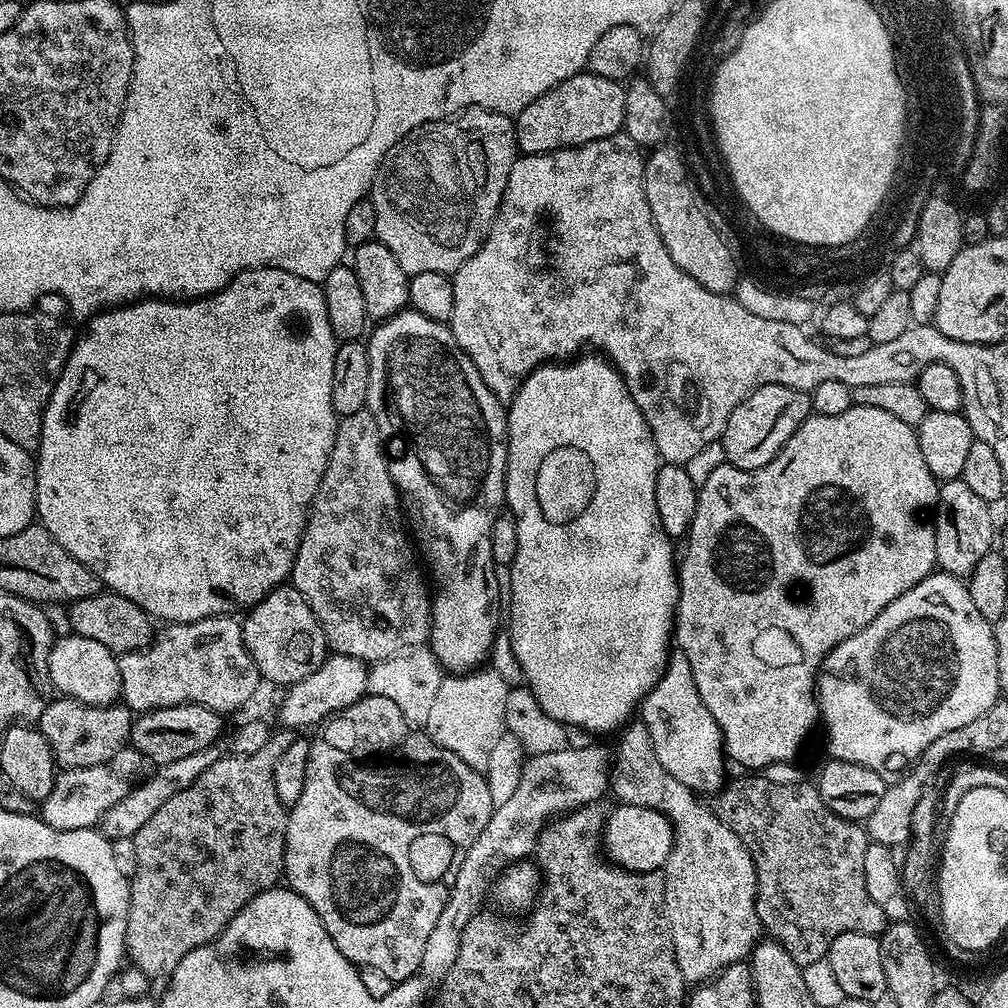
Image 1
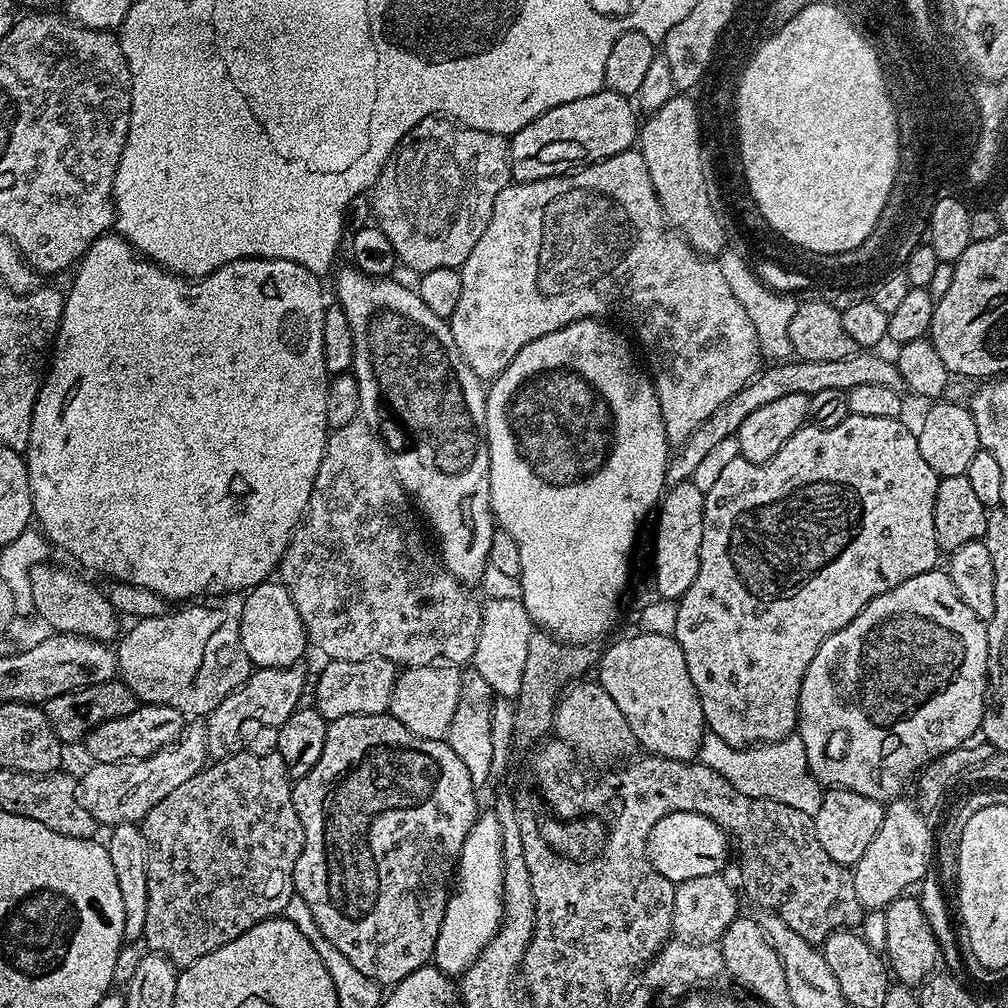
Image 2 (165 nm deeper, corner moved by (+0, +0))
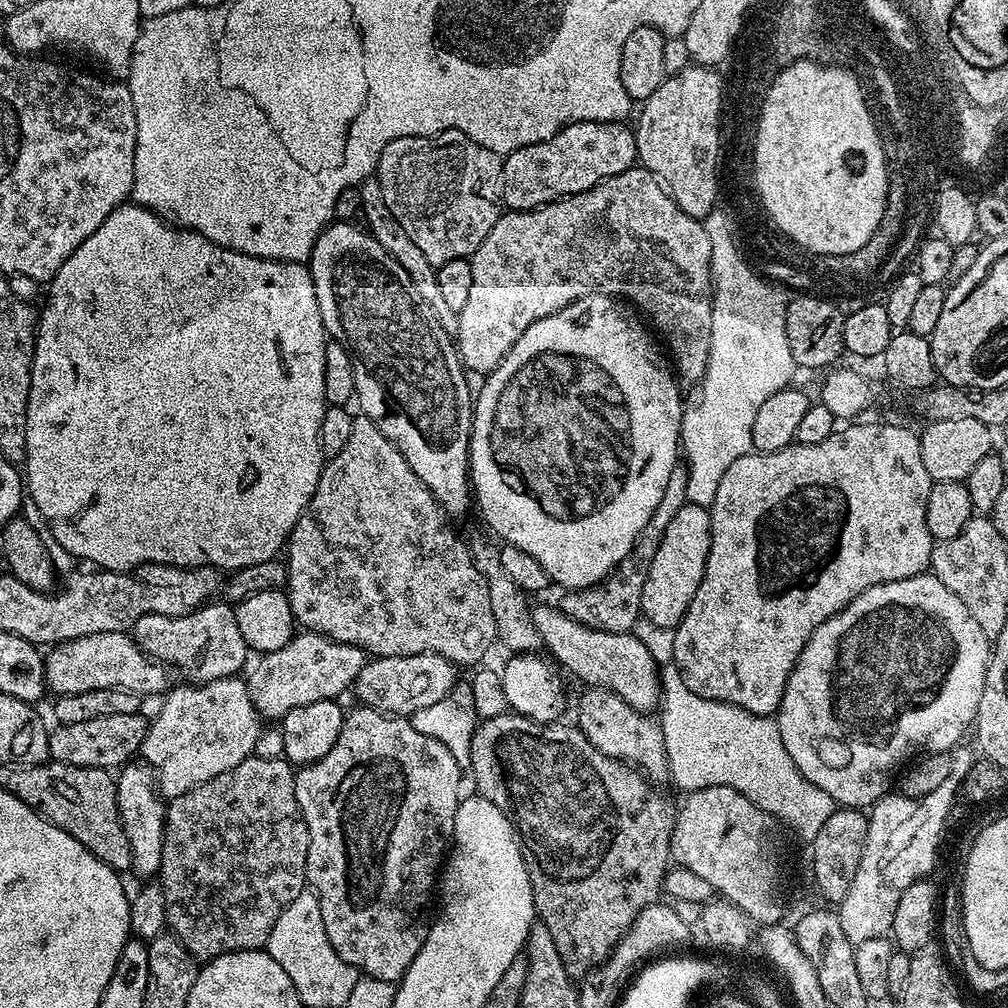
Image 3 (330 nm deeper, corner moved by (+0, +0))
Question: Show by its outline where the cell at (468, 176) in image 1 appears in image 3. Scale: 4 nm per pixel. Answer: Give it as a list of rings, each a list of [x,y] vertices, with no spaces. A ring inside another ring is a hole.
[[[451,128],[445,132],[440,132],[436,136],[411,136],[410,138],[398,138],[394,142],[390,142],[390,146],[386,146],[386,150],[382,150],[375,175],[379,179],[380,189],[386,198],[386,206],[390,206],[390,211],[394,213],[394,218],[398,218],[402,230],[406,230],[406,234],[410,234],[410,239],[418,245],[418,250],[422,250],[422,254],[426,254],[426,258],[431,264],[439,266],[446,262],[469,259],[476,253],[478,246],[482,246],[482,238],[486,238],[486,234],[490,234],[490,230],[494,230],[494,222],[498,222],[498,218],[502,215],[503,169],[504,161],[498,153],[486,150],[486,146],[478,146],[478,142],[466,138],[466,134],[462,134],[458,129]]]

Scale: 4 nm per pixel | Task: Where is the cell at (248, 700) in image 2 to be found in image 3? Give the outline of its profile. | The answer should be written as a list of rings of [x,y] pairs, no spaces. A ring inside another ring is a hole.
[[[300,630],[290,642],[286,642],[286,646],[282,646],[282,650],[265,652],[257,660],[260,661],[257,662],[256,669],[246,676],[248,693],[256,711],[265,721],[279,722],[297,706],[310,706],[310,702],[336,700],[347,688],[349,691],[355,685],[358,674],[364,669],[366,654],[361,648],[356,648],[352,644],[343,644],[317,632]]]

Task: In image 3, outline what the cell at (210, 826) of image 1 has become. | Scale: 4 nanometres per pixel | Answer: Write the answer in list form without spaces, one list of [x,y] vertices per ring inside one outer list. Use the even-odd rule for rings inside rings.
[[[253,754],[238,762],[238,766],[210,778],[210,782],[202,782],[186,790],[186,794],[171,797],[164,813],[164,845],[158,873],[158,883],[165,894],[165,918],[171,935],[177,936],[189,954],[200,962],[210,961],[227,952],[263,949],[270,938],[270,930],[274,930],[274,922],[278,922],[278,914],[282,914],[282,910],[286,910],[286,906],[290,906],[290,902],[294,902],[294,898],[298,898],[298,894],[305,891],[308,878],[306,854],[309,850],[310,834],[296,801],[296,772],[293,765],[283,758],[258,758]]]

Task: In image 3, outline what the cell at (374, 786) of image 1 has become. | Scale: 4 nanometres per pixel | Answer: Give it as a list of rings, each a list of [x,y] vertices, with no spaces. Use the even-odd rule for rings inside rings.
[[[356,706],[353,712],[349,711],[345,715],[342,734],[338,734],[338,742],[334,742],[334,747],[330,754],[326,754],[326,758],[313,764],[305,764],[296,772],[296,801],[310,834],[310,850],[306,854],[307,883],[320,899],[322,922],[326,922],[326,938],[330,938],[330,946],[334,946],[342,962],[354,966],[356,971],[363,975],[399,982],[406,974],[410,962],[418,958],[418,950],[422,950],[426,942],[430,927],[428,903],[432,900],[432,888],[434,892],[446,860],[446,849],[452,839],[456,811],[462,799],[460,772],[462,765],[454,762],[454,754],[450,754],[450,750],[446,750],[442,742],[426,738],[426,734],[418,734],[411,719],[389,716],[387,712],[379,712],[377,708],[363,706]]]

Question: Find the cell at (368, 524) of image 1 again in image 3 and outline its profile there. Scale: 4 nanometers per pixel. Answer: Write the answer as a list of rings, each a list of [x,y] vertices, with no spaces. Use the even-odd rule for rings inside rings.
[[[356,414],[353,415],[352,421],[354,427],[350,438],[346,441],[346,446],[342,446],[342,450],[338,450],[338,454],[331,456],[321,467],[316,492],[304,507],[304,512],[298,518],[294,530],[288,535],[286,591],[297,625],[301,629],[317,632],[343,644],[352,644],[373,657],[409,656],[429,652],[438,654],[457,666],[479,665],[481,663],[479,660],[487,654],[488,647],[497,643],[496,623],[494,622],[494,610],[490,610],[490,590],[486,586],[486,578],[472,560],[471,547],[466,540],[464,544],[463,538],[448,525],[450,520],[444,509],[434,498],[434,494],[430,494],[430,490],[422,482],[422,478],[418,478],[418,474],[414,474],[414,470],[410,470],[410,462],[406,462],[406,458],[402,458],[398,446],[394,446],[394,442],[390,442],[390,438],[386,438],[386,434],[382,434],[382,430],[378,430],[378,426],[374,426],[374,422],[369,416]]]

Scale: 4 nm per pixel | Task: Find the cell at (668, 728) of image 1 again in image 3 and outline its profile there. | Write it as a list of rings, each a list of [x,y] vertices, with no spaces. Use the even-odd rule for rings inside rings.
[[[537,603],[532,608],[532,617],[534,618],[534,626],[540,635],[540,643],[546,649],[547,655],[551,657],[557,665],[565,664],[578,679],[584,683],[584,686],[594,688],[605,688],[614,694],[618,694],[629,704],[634,706],[634,710],[645,714],[651,713],[653,709],[660,703],[660,673],[658,671],[658,663],[652,657],[652,652],[636,637],[632,632],[603,632],[602,630],[594,630],[582,626],[578,622],[574,622],[574,618],[570,618],[560,607],[552,608],[550,605]]]

